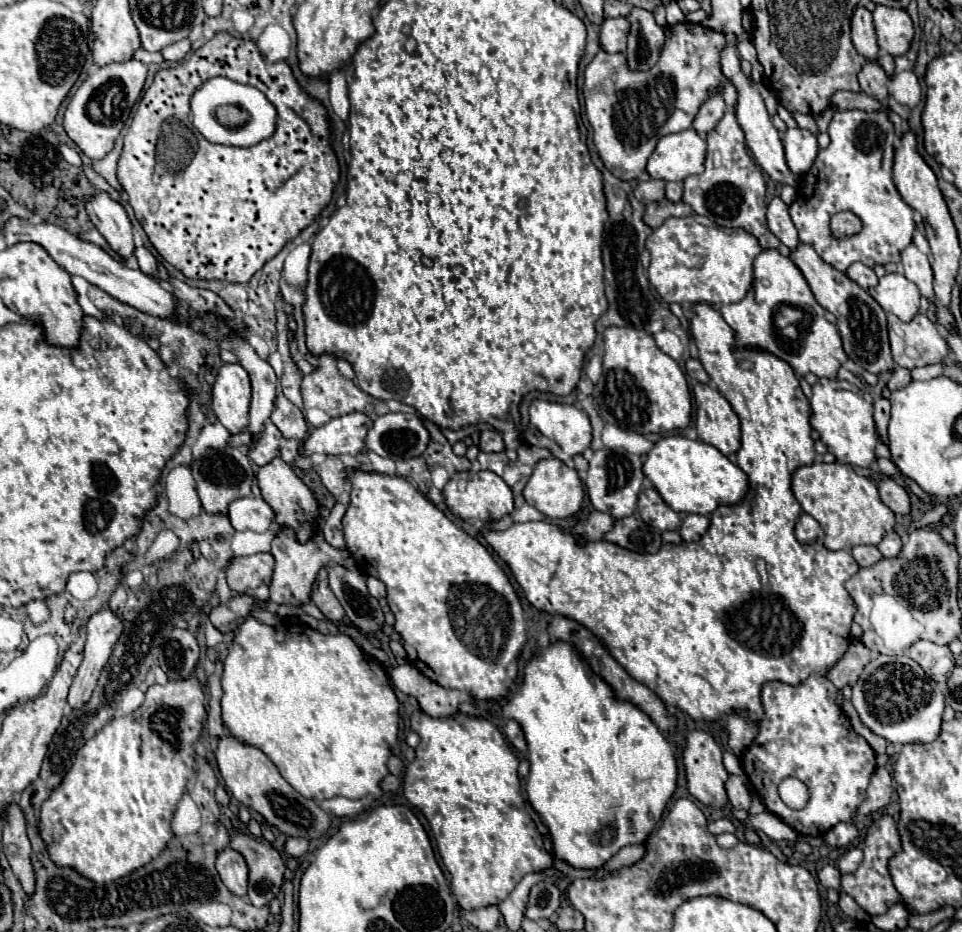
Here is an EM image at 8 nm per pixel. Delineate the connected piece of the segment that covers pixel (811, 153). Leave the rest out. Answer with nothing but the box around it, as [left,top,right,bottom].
[783,127,817,175]

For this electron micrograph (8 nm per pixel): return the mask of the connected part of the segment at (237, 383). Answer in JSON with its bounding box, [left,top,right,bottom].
[211,363,251,433]

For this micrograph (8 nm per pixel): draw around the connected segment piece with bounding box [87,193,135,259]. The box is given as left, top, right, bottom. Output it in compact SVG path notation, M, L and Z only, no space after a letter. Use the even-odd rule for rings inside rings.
M93 193L93 197L87 201L87 213L115 253L119 253L123 259L133 257L133 227L119 203L111 201L105 193Z

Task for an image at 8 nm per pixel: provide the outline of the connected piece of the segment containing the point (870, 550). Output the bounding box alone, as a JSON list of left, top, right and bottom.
[851,545,883,567]

